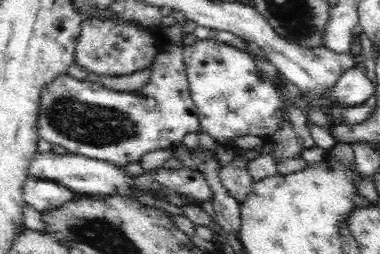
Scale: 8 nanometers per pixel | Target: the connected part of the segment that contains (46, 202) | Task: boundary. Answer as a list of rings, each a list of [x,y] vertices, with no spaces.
[[[27,178],[22,185],[22,199],[30,208],[45,213],[46,211],[60,208],[67,202],[76,202],[82,196],[72,192],[62,183],[50,182],[46,179]]]

